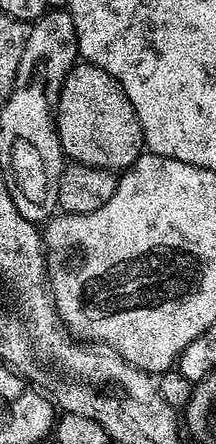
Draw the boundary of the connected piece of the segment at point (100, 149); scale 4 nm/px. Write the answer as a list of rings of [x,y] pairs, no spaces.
[[[80,61],[71,67],[53,113],[59,143],[72,163],[122,172],[144,153],[143,129],[123,85],[92,62]]]

